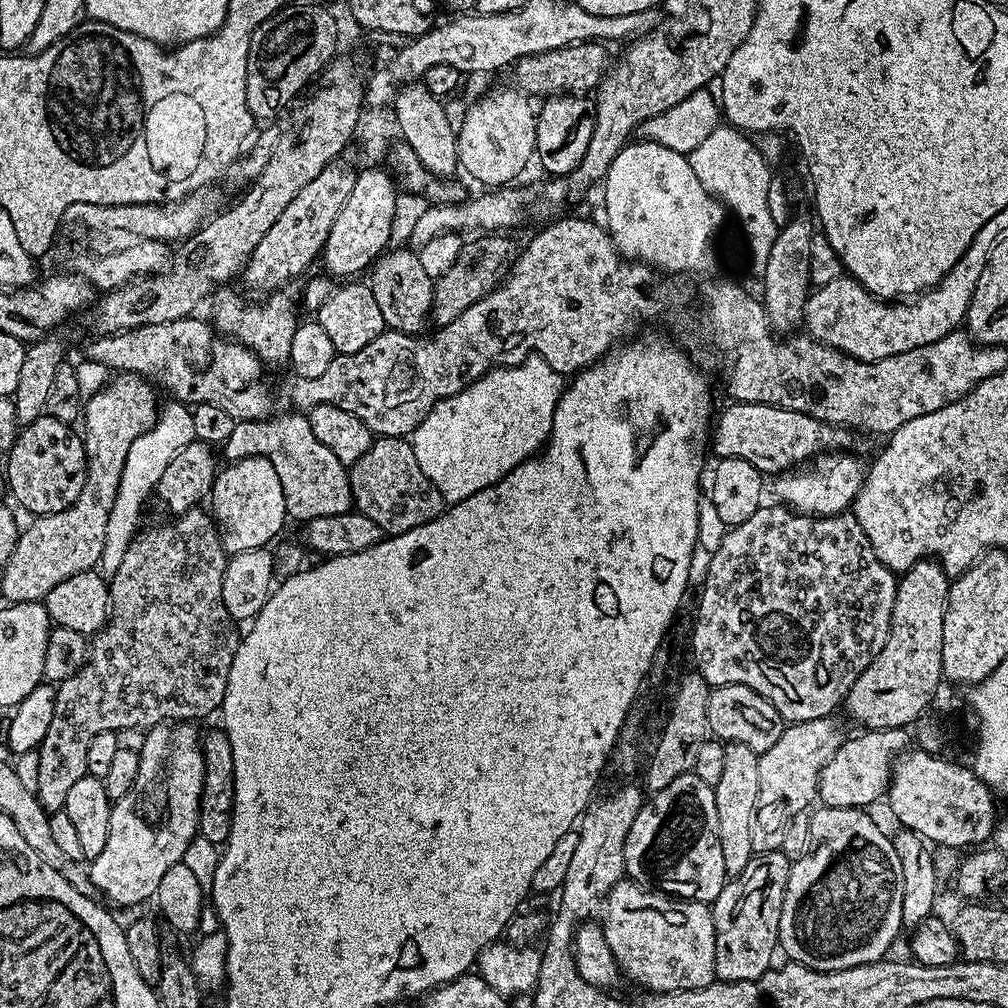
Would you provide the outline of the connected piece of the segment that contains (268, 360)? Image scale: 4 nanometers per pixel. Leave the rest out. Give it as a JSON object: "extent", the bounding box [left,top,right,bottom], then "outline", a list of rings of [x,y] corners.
{"extent":[210,286,298,366],"outline":[[[225,286],[211,297],[212,316],[210,315],[210,320],[216,331],[250,349],[265,366],[287,365],[291,358],[290,344],[294,342],[294,330],[298,323],[297,297],[295,300],[288,290],[277,290],[267,293],[261,299],[264,300],[261,304],[252,304],[247,308],[243,298],[234,289],[235,287]]]}

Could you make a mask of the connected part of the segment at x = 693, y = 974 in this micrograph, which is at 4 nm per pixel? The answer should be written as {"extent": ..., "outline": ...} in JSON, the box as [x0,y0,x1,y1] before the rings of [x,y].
{"extent":[602,878,716,993],"outline":[[[625,878],[604,901],[602,927],[621,973],[649,993],[704,988],[716,980],[716,931],[707,904],[681,900]]]}

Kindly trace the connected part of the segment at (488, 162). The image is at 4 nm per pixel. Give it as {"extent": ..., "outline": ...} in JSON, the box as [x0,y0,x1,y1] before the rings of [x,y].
{"extent":[457,87,536,186],"outline":[[[515,87],[492,88],[481,100],[476,100],[468,108],[464,121],[459,122],[457,138],[457,158],[459,167],[469,172],[480,186],[508,186],[524,172],[528,163],[533,163],[536,151],[536,113],[533,101]]]}

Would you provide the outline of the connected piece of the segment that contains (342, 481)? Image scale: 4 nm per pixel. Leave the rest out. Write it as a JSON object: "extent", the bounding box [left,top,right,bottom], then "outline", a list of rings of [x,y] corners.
{"extent":[222,412,353,522],"outline":[[[284,412],[273,414],[262,420],[242,420],[234,426],[234,434],[226,438],[222,445],[225,461],[235,462],[251,456],[261,456],[274,466],[274,474],[278,474],[278,482],[282,482],[282,498],[286,498],[286,510],[291,519],[305,522],[314,518],[324,518],[327,515],[340,515],[353,511],[352,491],[348,468],[338,462],[338,458],[328,447],[322,446],[318,438],[314,438],[314,430],[310,430],[307,415],[301,412]]]}

